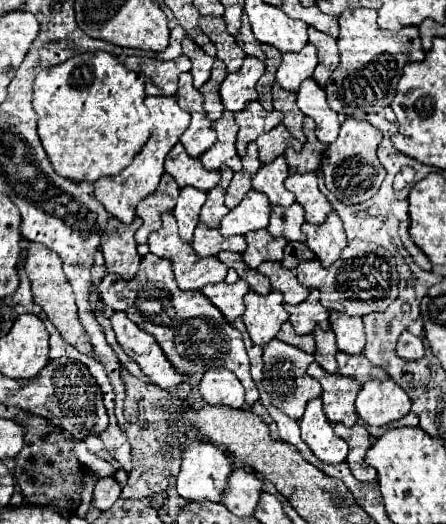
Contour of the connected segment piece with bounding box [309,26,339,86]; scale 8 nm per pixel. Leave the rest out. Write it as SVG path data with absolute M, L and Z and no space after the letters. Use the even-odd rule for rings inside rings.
M309 26L309 42L317 48L319 54L319 64L313 72L313 78L317 80L319 86L325 86L327 78L331 72L339 66L339 52L337 52L337 40L333 36L327 36L313 26Z

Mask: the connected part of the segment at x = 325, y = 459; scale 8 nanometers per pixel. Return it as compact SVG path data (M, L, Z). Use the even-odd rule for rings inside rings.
M319 398L307 402L301 418L301 438L323 464L341 464L347 458L347 442L335 436Z

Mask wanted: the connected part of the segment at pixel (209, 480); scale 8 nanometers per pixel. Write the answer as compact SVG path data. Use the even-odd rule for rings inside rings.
M193 426L189 432L185 432L185 442L179 446L181 452L181 472L177 476L177 492L187 500L219 500L221 492L227 486L227 476L233 470L233 462L225 456L223 448L217 448L215 444L201 438L199 430Z

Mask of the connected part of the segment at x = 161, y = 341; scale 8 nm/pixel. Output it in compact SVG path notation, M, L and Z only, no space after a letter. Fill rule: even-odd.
M147 254L141 258L139 272L133 280L123 280L117 274L105 274L97 286L103 304L111 310L123 310L145 332L155 336L163 354L181 376L197 376L213 368L231 370L245 386L245 404L253 406L259 392L249 374L249 358L243 346L241 332L205 298L203 292L181 292L167 260Z

